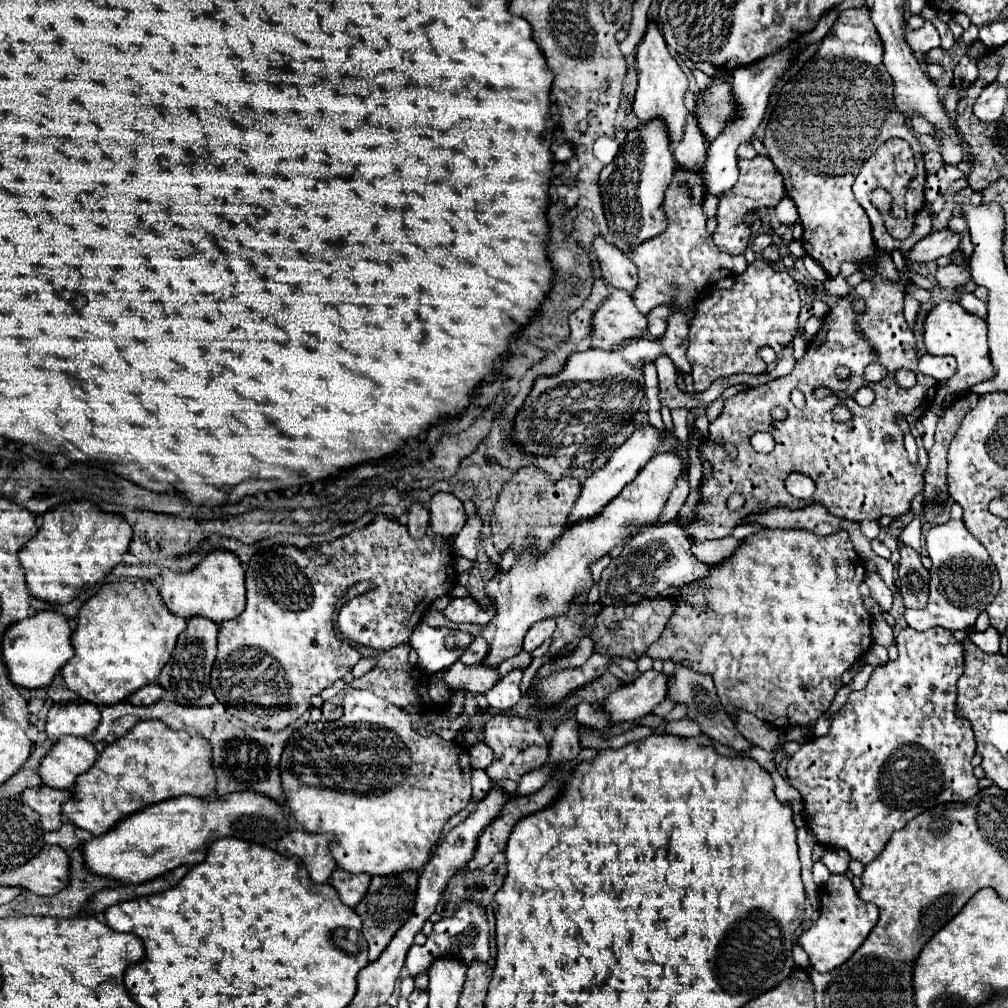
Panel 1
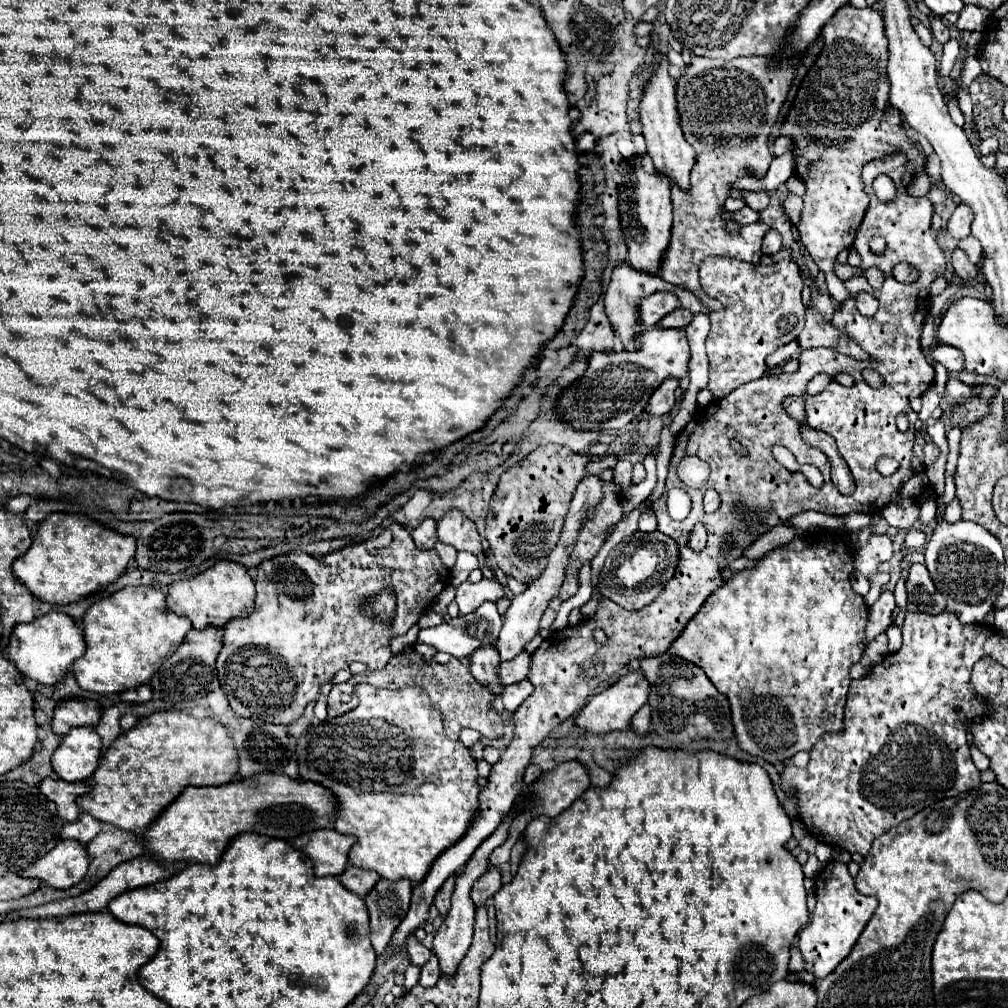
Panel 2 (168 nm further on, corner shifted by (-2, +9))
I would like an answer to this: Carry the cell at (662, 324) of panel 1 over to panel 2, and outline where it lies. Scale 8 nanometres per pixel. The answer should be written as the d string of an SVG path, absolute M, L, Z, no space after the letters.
M675 308L673 312L669 312L667 316L663 316L657 326L661 328L685 328L689 324L689 320L693 318L693 314L685 308Z

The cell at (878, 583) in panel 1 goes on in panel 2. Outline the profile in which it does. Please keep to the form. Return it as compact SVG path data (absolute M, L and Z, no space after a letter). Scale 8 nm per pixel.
M883 590L879 600L869 606L869 624L867 624L867 632L865 632L865 646L879 634L879 632L885 632L893 620L891 620L891 614L895 610L895 598L893 598L893 592L891 590Z

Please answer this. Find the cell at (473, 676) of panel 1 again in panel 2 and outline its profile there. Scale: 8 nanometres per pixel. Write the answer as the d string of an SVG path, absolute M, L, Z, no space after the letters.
M521 652L509 662L499 664L499 680L501 684L515 684L525 680L529 674L529 652Z

